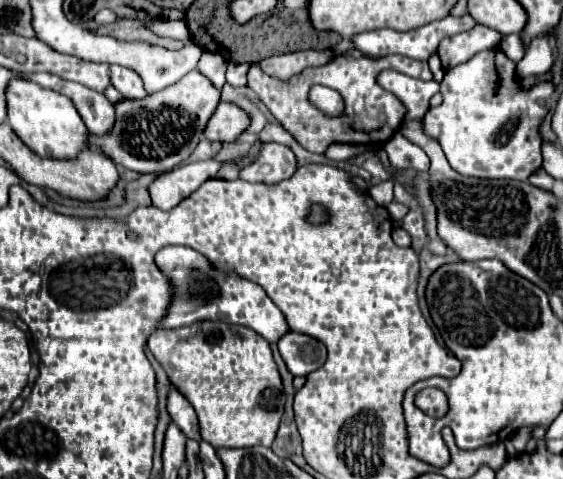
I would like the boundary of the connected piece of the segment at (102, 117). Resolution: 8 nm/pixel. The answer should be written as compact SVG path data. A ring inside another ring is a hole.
M34 73L34 75L28 75L28 79L32 79L34 83L42 85L42 87L54 89L54 91L70 97L72 103L78 107L78 113L80 113L84 125L88 129L92 129L92 133L104 135L112 127L114 105L104 97L104 93L92 91L80 83L64 81L52 73Z

